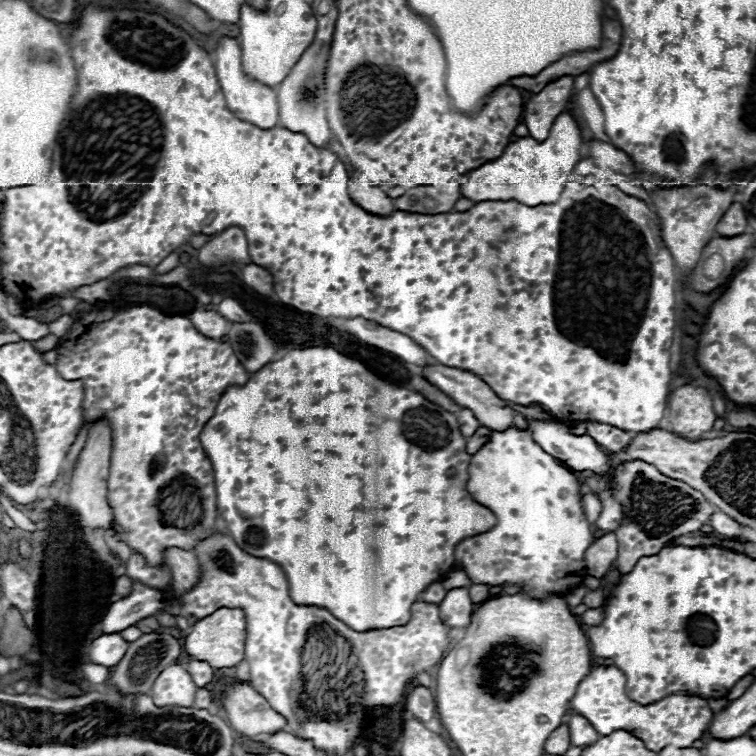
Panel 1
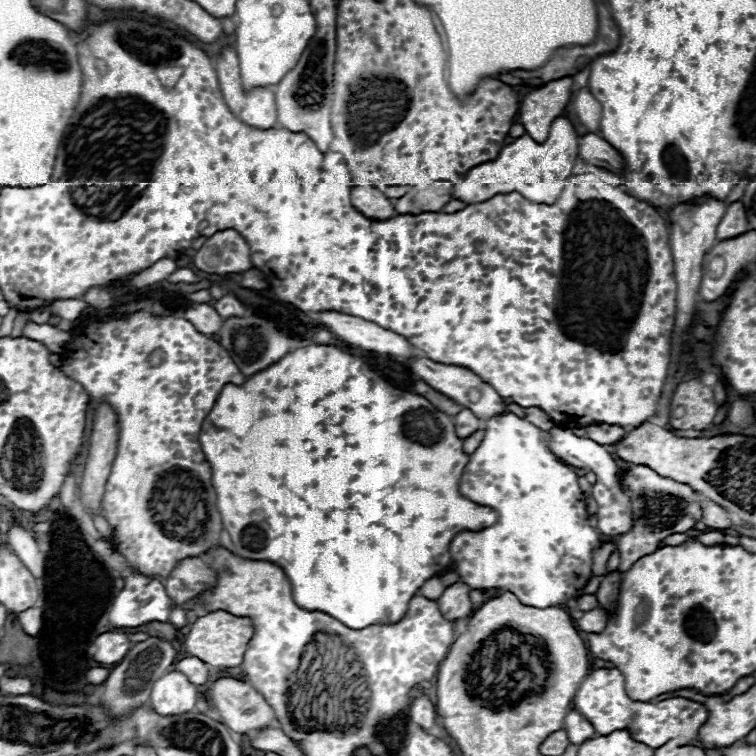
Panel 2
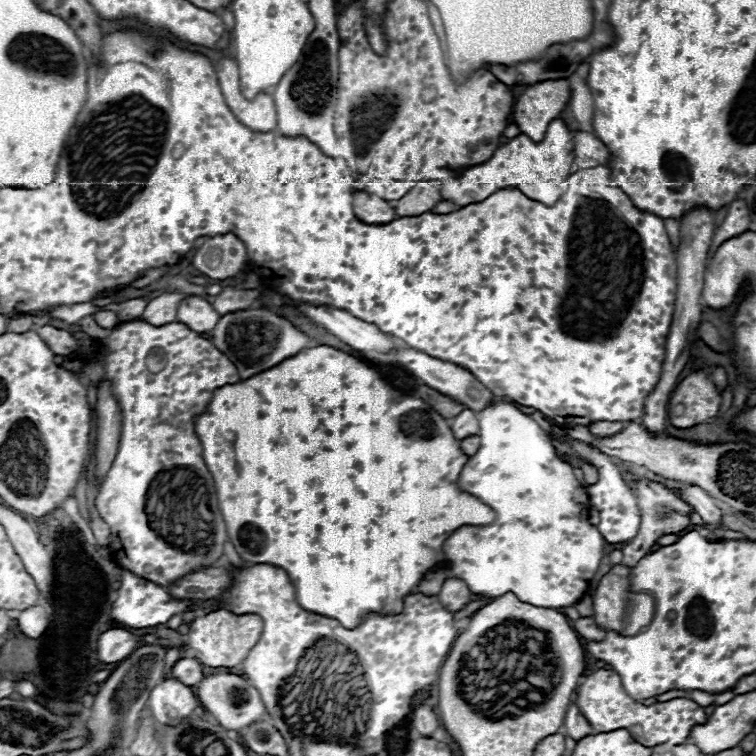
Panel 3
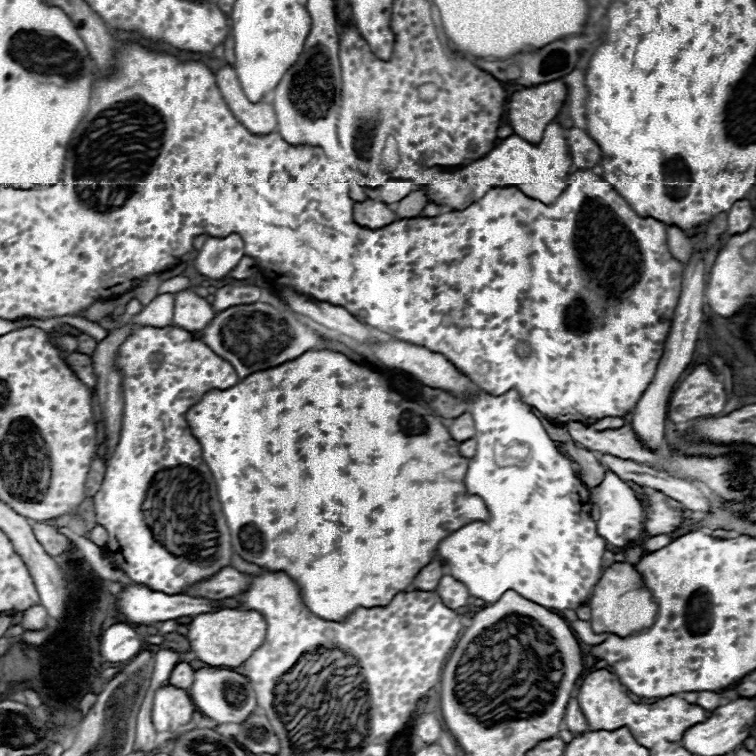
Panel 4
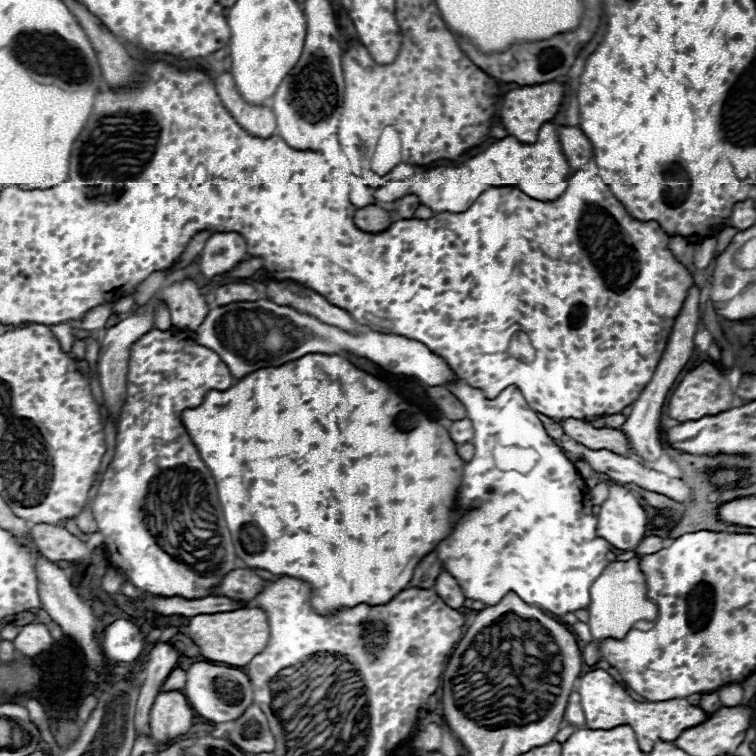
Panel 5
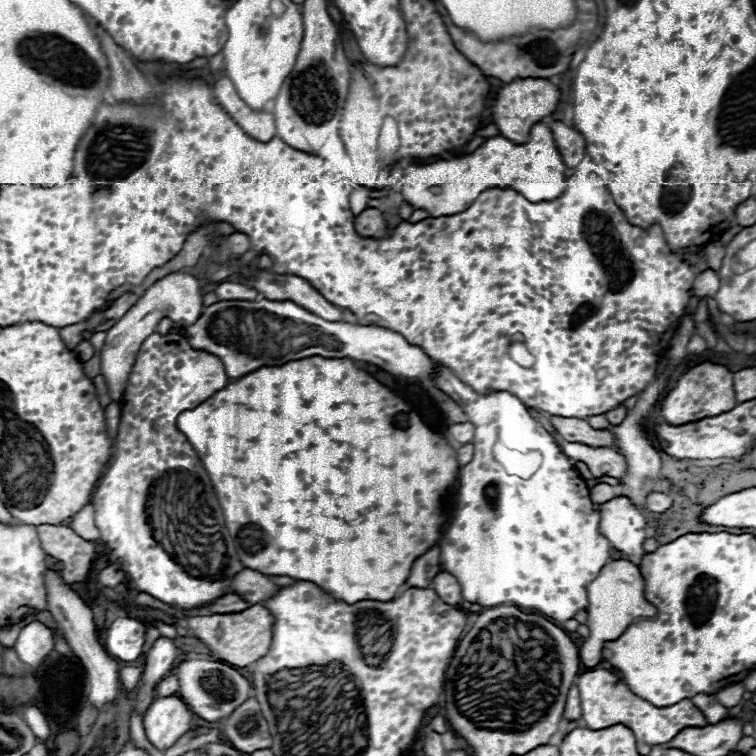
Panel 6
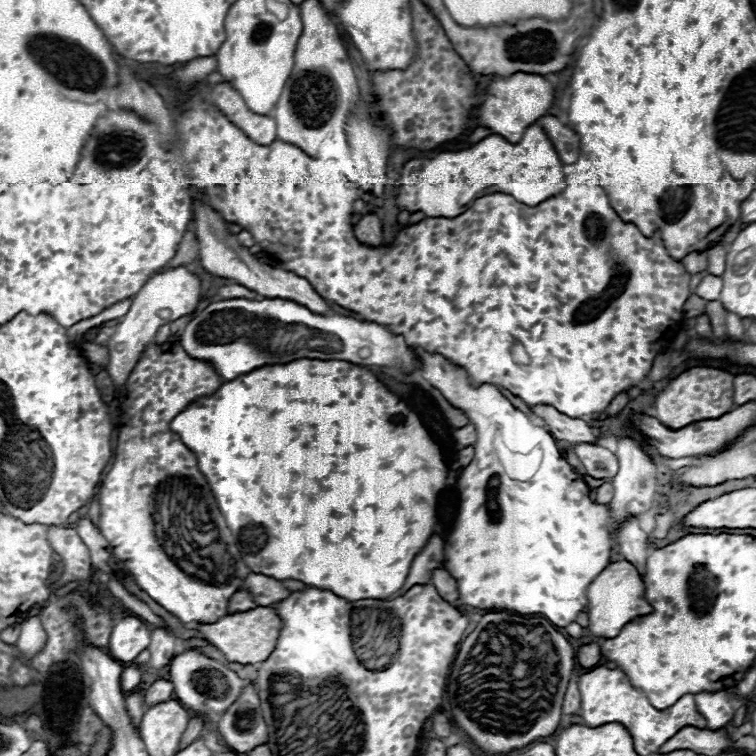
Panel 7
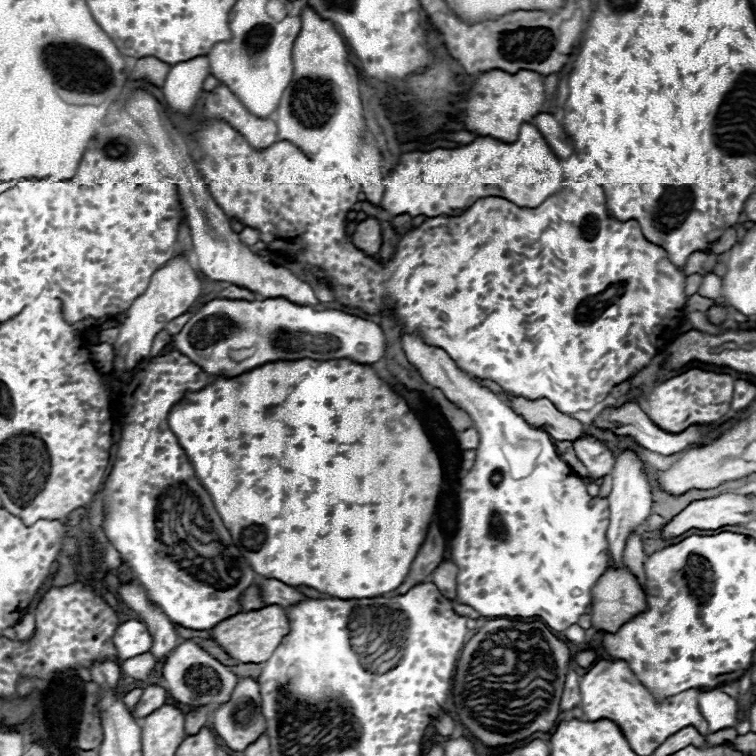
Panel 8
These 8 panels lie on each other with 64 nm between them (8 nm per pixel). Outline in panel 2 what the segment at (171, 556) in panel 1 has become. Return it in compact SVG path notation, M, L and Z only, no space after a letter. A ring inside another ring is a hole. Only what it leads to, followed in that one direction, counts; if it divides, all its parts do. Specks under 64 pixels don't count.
M184 558L166 578L164 588L174 604L184 604L216 584L216 574L200 558Z

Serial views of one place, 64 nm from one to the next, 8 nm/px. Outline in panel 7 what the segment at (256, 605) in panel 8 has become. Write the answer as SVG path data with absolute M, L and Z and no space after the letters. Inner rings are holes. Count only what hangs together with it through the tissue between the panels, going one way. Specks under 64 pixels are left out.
M238 590L236 594L232 594L232 598L228 600L228 612L234 614L234 612L246 612L250 608L254 608L254 600L250 596L250 592L246 590Z

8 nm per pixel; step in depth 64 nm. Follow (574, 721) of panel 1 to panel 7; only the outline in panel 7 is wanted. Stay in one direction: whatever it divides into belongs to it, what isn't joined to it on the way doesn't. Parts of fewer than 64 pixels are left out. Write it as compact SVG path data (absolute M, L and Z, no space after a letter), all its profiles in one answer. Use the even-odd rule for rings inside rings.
M572 678L566 690L566 696L564 696L562 714L578 714L578 710L580 710L580 692L578 692L576 678Z

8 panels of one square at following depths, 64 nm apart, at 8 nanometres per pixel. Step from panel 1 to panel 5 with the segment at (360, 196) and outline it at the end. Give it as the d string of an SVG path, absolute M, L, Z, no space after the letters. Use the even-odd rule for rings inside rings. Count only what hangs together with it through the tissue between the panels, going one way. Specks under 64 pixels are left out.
M368 204L364 208L356 208L354 224L364 232L382 232L392 224L390 212L376 204Z

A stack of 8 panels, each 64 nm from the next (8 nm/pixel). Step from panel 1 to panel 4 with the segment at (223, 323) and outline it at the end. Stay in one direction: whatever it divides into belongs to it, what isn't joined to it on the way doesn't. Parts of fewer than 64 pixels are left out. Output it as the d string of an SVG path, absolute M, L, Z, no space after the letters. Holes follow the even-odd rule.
M192 290L176 292L176 304L174 304L174 324L188 330L188 332L200 332L214 320L212 306Z

